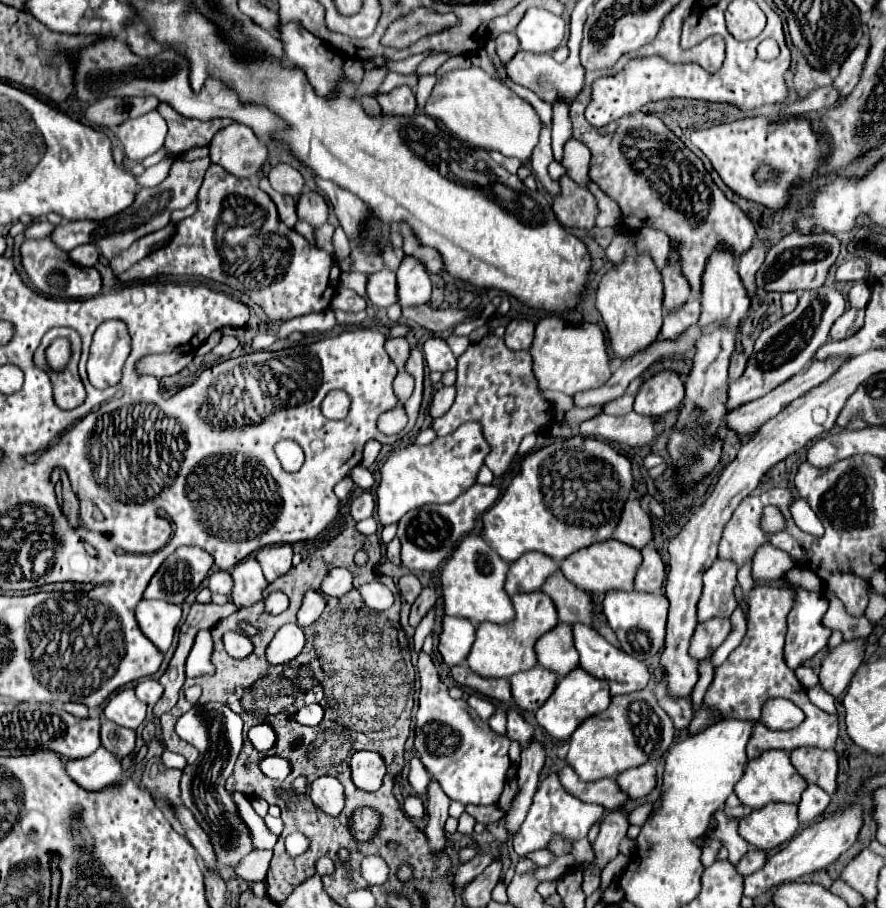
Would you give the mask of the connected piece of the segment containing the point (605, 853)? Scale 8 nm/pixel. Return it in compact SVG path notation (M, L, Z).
M622 809L608 811L606 817L600 821L600 833L594 841L598 867L604 867L618 855L618 845L626 837L626 831L628 831L628 813Z

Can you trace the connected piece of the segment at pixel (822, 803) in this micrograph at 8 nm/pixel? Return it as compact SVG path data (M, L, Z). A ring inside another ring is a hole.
M808 783L808 787L806 787L804 793L802 793L800 807L798 807L800 823L816 821L820 815L824 815L828 803L830 803L830 795L824 793L818 785L810 785L810 783Z

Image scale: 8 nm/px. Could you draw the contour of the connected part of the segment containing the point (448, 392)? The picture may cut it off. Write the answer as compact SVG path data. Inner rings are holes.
M442 387L442 389L438 389L438 391L434 393L434 397L432 397L430 407L428 407L430 417L432 417L432 419L442 417L442 415L452 407L454 397L456 397L456 389L454 389L454 387Z

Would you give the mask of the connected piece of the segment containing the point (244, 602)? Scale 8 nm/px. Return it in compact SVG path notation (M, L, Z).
M246 557L244 561L240 561L230 571L230 575L234 579L232 601L236 607L250 607L262 599L262 591L266 589L268 583L254 557Z

